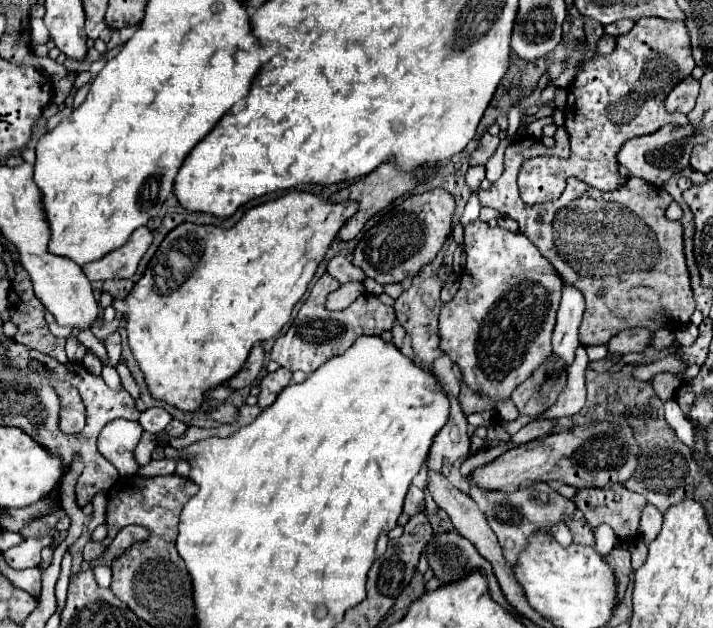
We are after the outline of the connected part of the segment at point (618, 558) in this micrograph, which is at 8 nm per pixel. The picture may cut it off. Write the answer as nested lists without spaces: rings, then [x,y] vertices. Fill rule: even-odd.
[[[614,548],[610,554],[604,556],[604,560],[612,566],[612,570],[616,570],[616,580],[618,580],[616,598],[618,598],[618,602],[622,602],[624,592],[626,592],[626,586],[628,586],[628,574],[632,572],[632,566],[630,566],[630,550]]]

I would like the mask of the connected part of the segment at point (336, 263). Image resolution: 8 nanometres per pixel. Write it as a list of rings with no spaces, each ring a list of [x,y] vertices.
[[[334,256],[328,262],[328,272],[340,284],[346,284],[346,282],[364,282],[366,280],[366,274],[358,266],[354,266],[348,256]]]

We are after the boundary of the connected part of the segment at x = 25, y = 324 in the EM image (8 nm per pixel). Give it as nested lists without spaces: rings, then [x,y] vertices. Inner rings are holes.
[[[16,266],[16,280],[10,286],[8,302],[10,302],[10,320],[18,324],[16,342],[40,350],[62,364],[68,362],[64,352],[66,340],[50,334],[44,320],[44,306],[34,296],[28,272],[22,266]]]

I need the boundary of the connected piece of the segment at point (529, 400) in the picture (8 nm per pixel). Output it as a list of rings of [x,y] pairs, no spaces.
[[[542,364],[528,380],[524,380],[512,392],[512,402],[516,404],[520,414],[526,414],[532,418],[542,416],[556,402],[560,390],[564,388],[566,374],[562,374],[556,382],[546,382],[544,366],[546,364]]]

